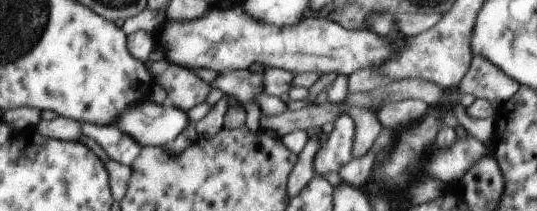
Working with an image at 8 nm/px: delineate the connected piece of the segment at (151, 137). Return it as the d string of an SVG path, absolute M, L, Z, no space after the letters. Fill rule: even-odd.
M151 100L140 101L128 109L112 125L134 137L143 148L169 145L191 123L188 114L167 102L156 104Z

